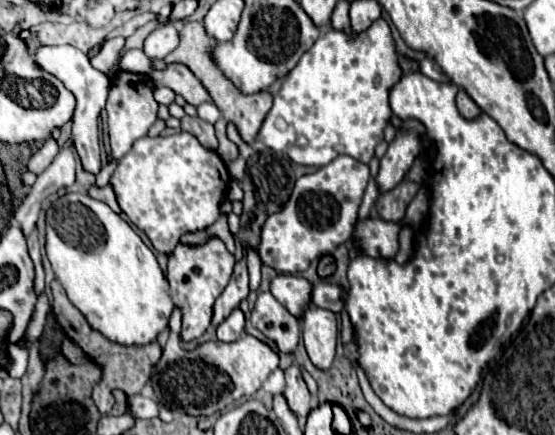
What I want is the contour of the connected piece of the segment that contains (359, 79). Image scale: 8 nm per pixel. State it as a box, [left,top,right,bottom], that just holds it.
[259,17,401,167]

